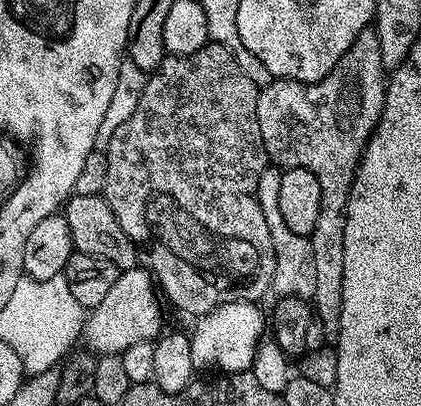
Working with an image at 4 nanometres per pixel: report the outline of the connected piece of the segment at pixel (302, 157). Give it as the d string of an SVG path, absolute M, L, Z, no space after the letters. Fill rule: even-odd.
M367 29L352 41L348 53L340 57L336 69L315 83L301 83L291 79L274 79L265 84L258 92L256 117L260 124L260 137L264 141L267 160L271 164L286 170L304 168L316 173L320 181L320 217L316 217L316 229L309 235L312 245L312 257L316 264L316 293L312 300L312 310L323 323L327 332L338 330L340 309L342 308L342 290L344 289L344 225L346 224L346 206L350 196L350 186L366 142L382 119L384 97L386 96L387 72L380 61L380 41L372 29Z

